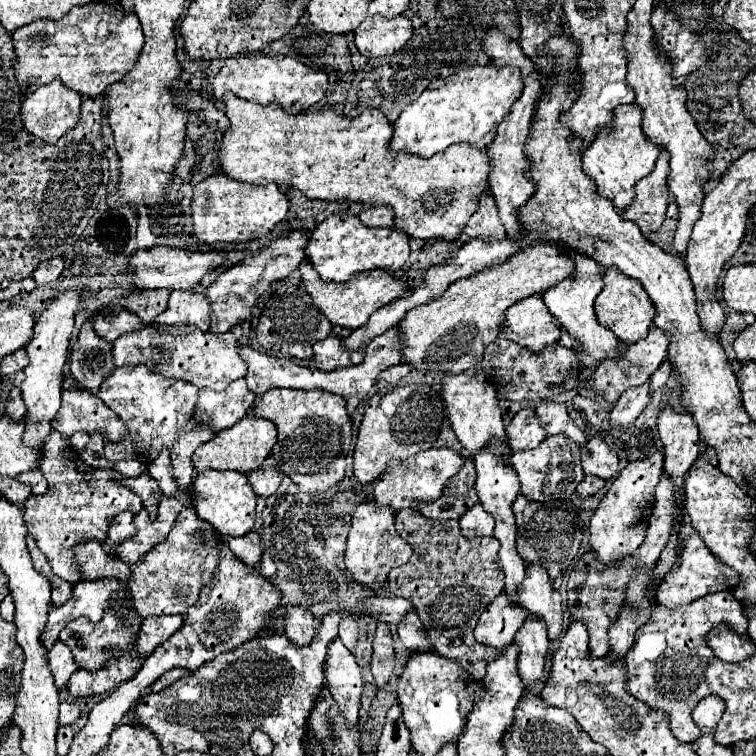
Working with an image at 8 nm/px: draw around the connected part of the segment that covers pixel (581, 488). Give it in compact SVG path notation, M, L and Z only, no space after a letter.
M585 476L585 478L577 484L575 492L579 494L579 498L583 498L583 500L585 500L585 498L589 498L589 496L597 494L603 486L605 486L605 480L595 478L595 476Z

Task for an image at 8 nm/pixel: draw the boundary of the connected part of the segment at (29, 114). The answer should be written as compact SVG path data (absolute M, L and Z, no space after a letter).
M53 80L51 84L37 88L21 102L21 118L27 132L49 144L57 144L57 140L77 124L79 108L81 108L81 96L73 90L67 90L59 80Z

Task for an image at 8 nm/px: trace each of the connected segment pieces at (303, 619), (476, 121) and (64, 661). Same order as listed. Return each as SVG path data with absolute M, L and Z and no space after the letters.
M289 604L285 608L285 634L299 646L309 644L309 640L313 640L315 636L315 622L313 622L313 614L307 608L301 606L293 606Z
M473 66L453 78L445 78L441 86L439 80L435 80L413 104L401 112L399 120L393 124L389 150L431 158L433 154L443 152L451 144L459 142L471 144L475 148L487 148L497 134L499 122L507 116L511 104L521 96L521 92L521 72L511 66Z
M57 640L53 644L53 648L49 650L49 664L51 664L51 670L53 670L53 676L55 676L55 684L59 690L65 688L69 676L77 670L77 664L73 660L73 654L69 650L67 644L63 644L61 640Z

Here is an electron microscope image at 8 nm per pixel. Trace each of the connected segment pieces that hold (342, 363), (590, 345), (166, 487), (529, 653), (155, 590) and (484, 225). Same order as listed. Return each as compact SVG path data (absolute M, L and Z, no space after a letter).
M331 334L327 340L323 342L317 342L313 346L314 356L313 362L315 368L323 370L323 372L331 372L331 370L337 370L337 368L347 368L353 364L359 364L365 356L365 350L343 350L341 348L341 340Z
M571 252L571 258L575 260L575 278L563 280L563 284L557 284L551 290L543 292L545 306L555 316L555 320L561 324L561 328L567 330L591 358L595 358L597 362L605 360L605 358L619 358L621 356L621 342L617 340L617 336L611 330L603 328L597 322L597 316L593 312L595 296L603 290L603 278L599 274L597 262L585 254L579 254L579 252Z
M161 452L161 456L157 456L157 460L153 460L147 466L147 470L159 482L159 488L163 490L165 496L177 496L181 492L179 486L175 484L173 466L171 466L171 460L169 460L169 454L167 452Z
M527 616L525 624L513 636L519 646L519 676L525 684L533 684L545 676L545 654L549 646L545 620L537 616Z
M183 508L167 536L165 542L157 544L153 550L149 550L137 564L129 566L129 594L133 600L133 606L141 618L147 616L159 616L159 614L185 614L189 606L193 606L199 598L199 590L205 582L213 578L219 564L219 540L215 538L215 528L201 520L193 508Z
M485 194L485 196L479 196L477 198L477 212L469 218L469 222L465 224L463 232L469 236L469 238L497 238L497 240L503 240L507 234L505 234L505 226L501 224L501 218L499 218L499 210L497 210L497 204L495 204L495 198L491 194Z

